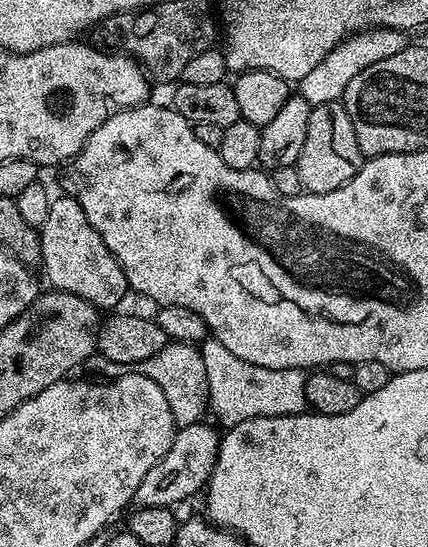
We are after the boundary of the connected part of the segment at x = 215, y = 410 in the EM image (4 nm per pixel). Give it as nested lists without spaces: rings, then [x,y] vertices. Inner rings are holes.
[[[214,339],[205,340],[199,350],[206,366],[208,407],[211,416],[216,416],[215,420],[221,426],[234,427],[243,421],[257,419],[283,419],[308,409],[305,370],[271,369],[246,363],[246,359],[230,355],[230,350]]]

